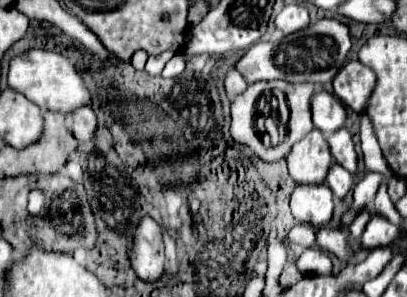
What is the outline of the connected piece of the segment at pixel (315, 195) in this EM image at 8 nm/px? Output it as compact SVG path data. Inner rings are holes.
M312 184L312 186L298 186L292 192L292 214L300 224L310 226L326 226L332 218L334 200L332 192L326 184Z

